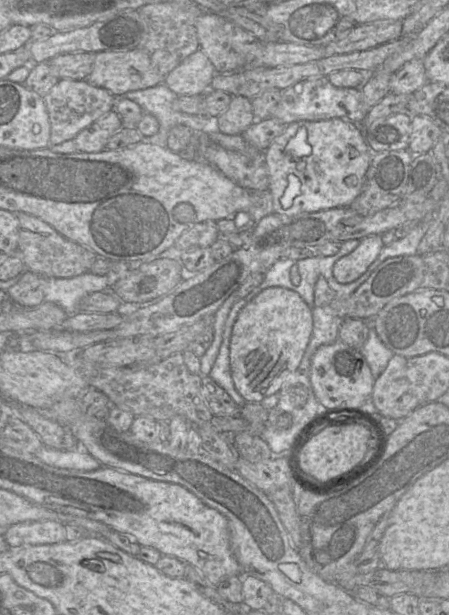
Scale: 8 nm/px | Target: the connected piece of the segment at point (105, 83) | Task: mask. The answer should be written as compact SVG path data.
M144 49L98 52L87 81L108 90L116 98L127 92L147 89L163 83Z

